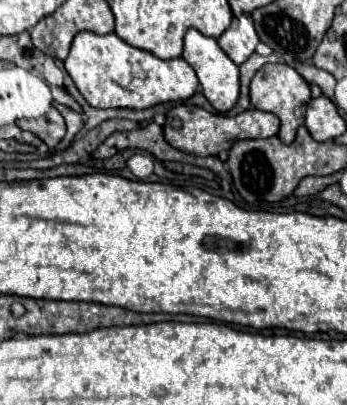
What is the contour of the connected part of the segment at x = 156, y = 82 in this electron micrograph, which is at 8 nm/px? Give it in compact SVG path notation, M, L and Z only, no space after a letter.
M78 32L68 58L64 60L66 72L72 76L76 88L86 98L86 102L94 108L150 108L164 102L178 102L188 100L198 90L198 78L192 66L184 58L174 60L160 60L154 54L134 48L120 40L116 34L94 34L94 32Z

